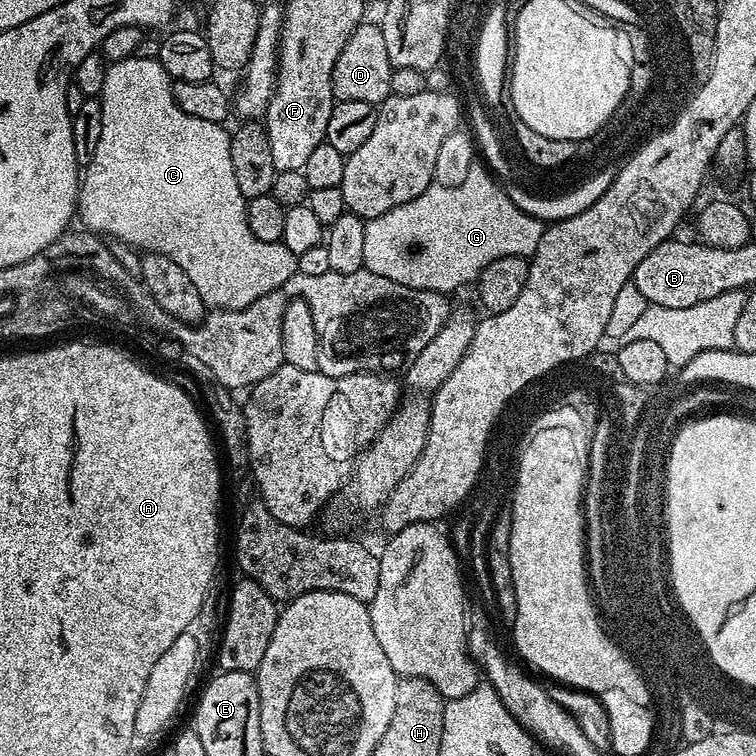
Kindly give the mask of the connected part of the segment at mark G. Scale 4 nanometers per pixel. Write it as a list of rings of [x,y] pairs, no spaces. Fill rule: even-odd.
[[[433,183],[429,191],[424,192],[418,198],[406,202],[402,206],[394,206],[391,212],[382,214],[378,218],[367,221],[364,225],[366,230],[366,242],[362,245],[364,254],[364,268],[374,274],[382,274],[382,278],[390,278],[390,282],[398,282],[407,288],[417,288],[418,290],[430,290],[431,292],[443,292],[452,294],[455,288],[460,288],[463,284],[471,285],[480,275],[480,271],[490,262],[494,262],[503,256],[531,257],[535,252],[540,236],[544,233],[545,225],[541,221],[528,213],[524,213],[518,206],[517,201],[512,199],[508,204],[466,204],[466,192],[458,194],[451,186]]]

